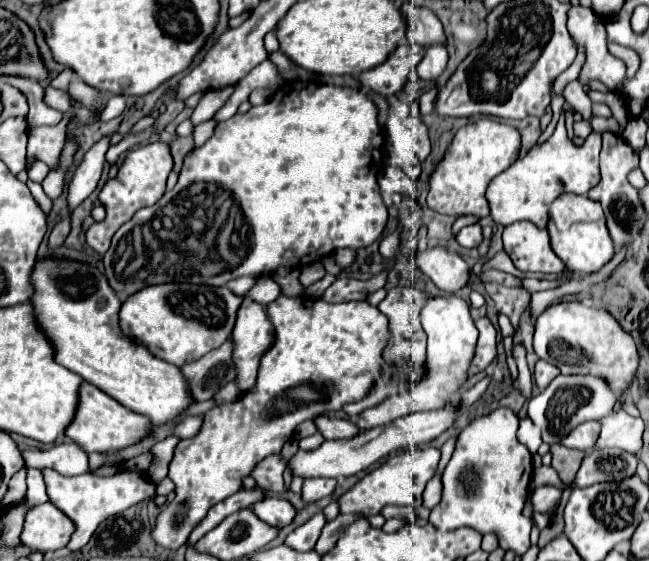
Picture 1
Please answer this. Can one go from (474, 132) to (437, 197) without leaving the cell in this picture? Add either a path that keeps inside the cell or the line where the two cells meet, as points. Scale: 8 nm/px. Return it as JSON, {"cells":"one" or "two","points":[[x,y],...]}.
{"cells":"one","points":[[471,164],[463,186],[454,199]]}

